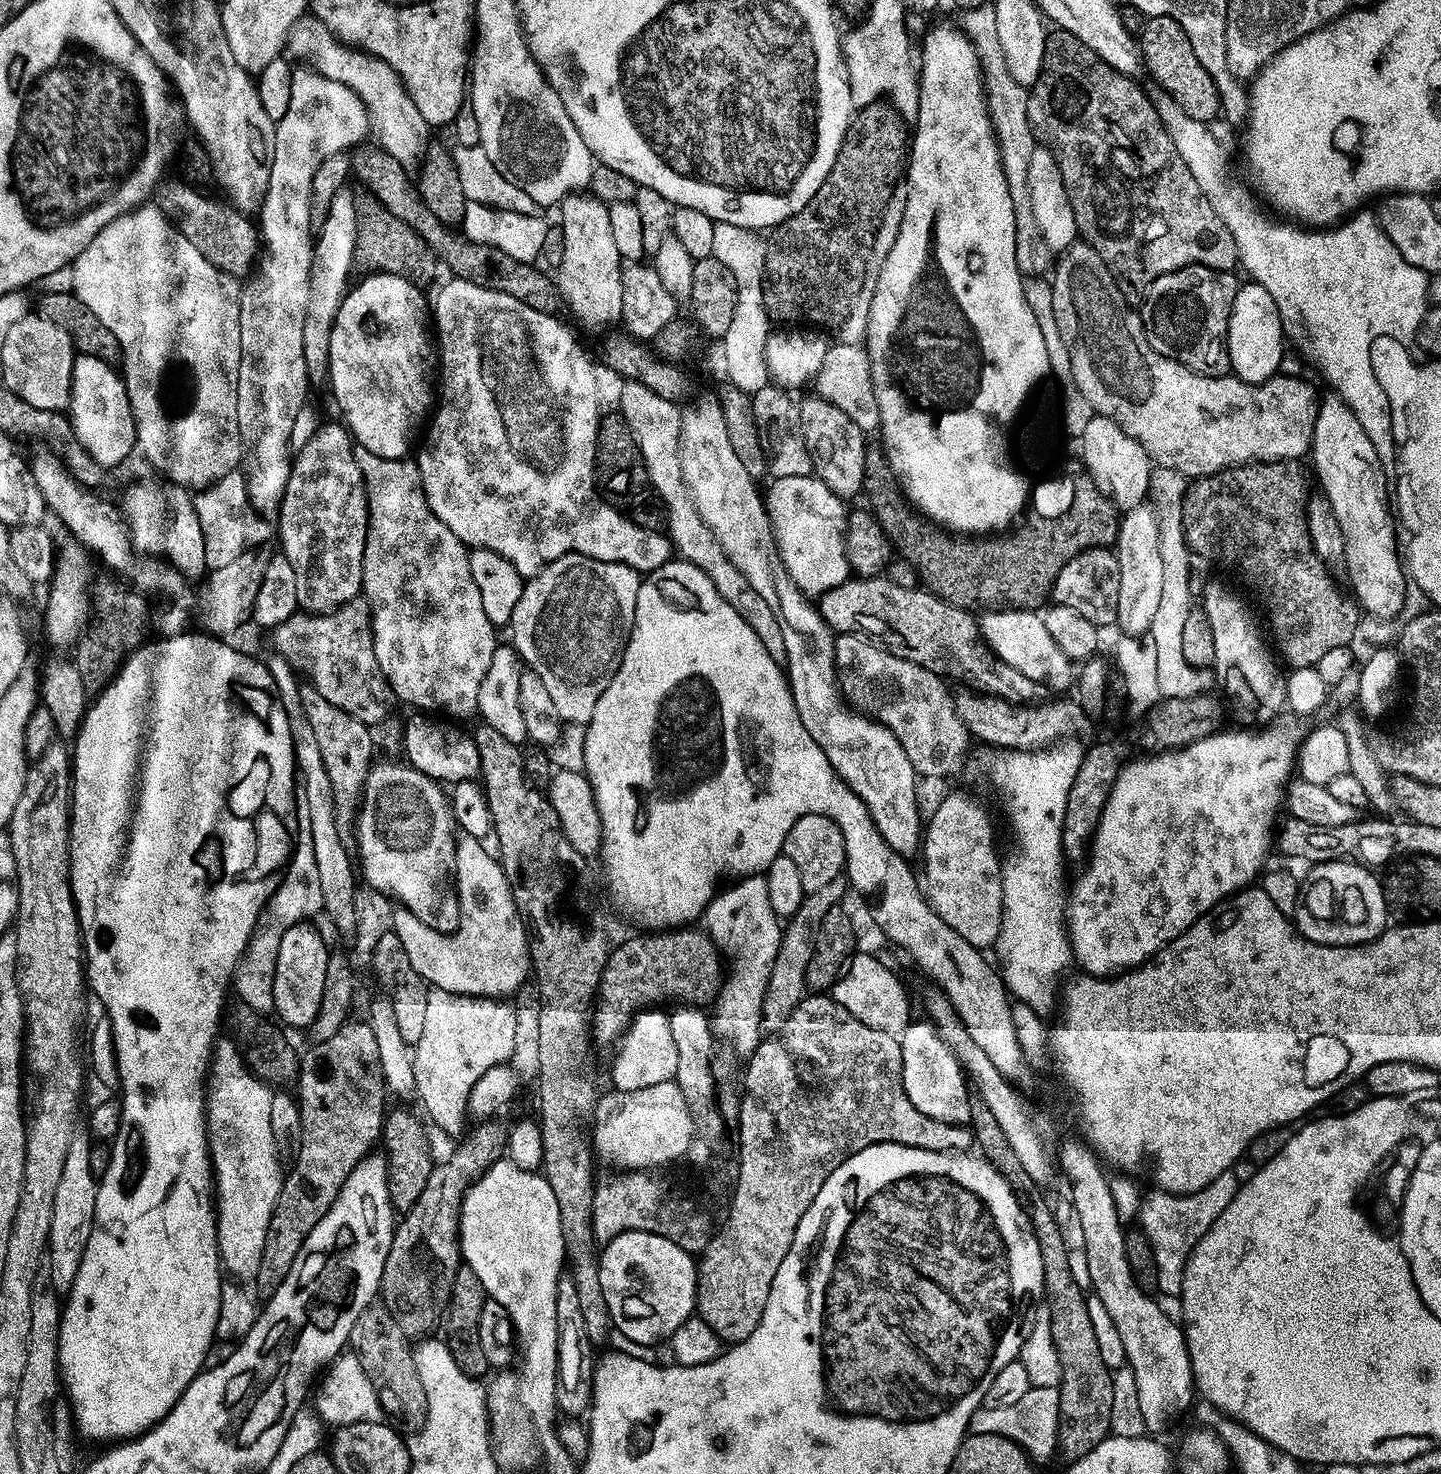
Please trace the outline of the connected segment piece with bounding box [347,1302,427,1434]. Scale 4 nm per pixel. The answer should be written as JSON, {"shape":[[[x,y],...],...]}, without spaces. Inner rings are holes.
{"shape":[[[373,1302],[362,1314],[358,1314],[358,1322],[350,1329],[347,1347],[362,1362],[362,1370],[366,1370],[366,1378],[376,1391],[380,1407],[385,1417],[404,1434],[417,1432],[425,1424],[427,1404],[425,1391],[422,1390],[421,1379],[415,1370],[413,1349],[401,1328],[401,1323],[383,1303]]]}

